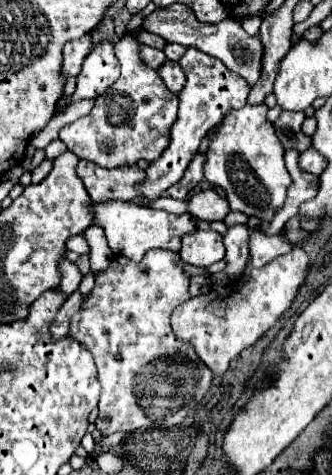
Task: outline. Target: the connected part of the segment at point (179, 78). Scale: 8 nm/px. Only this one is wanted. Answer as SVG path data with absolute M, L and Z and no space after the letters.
M167 61L167 63L165 63L165 67L161 67L159 75L161 75L163 83L167 85L167 89L169 89L171 93L175 93L175 95L179 95L179 93L181 93L183 85L185 85L185 73L181 71L179 63Z

